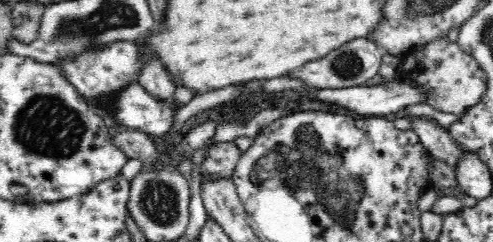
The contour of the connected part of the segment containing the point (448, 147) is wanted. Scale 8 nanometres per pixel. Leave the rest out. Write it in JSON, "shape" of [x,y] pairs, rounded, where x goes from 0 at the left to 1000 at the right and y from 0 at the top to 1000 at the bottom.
{"shape":[[[809,467],[807,479],[830,492],[830,508],[834,508],[836,525],[834,537],[838,537],[842,558],[850,562],[852,587],[868,620],[870,636],[878,636],[878,645],[903,661],[903,669],[915,686],[925,682],[933,649],[931,624],[935,607],[931,607],[929,591],[917,570],[913,541],[886,508],[882,483],[844,479],[842,492],[838,492],[838,479],[819,467]]]}

